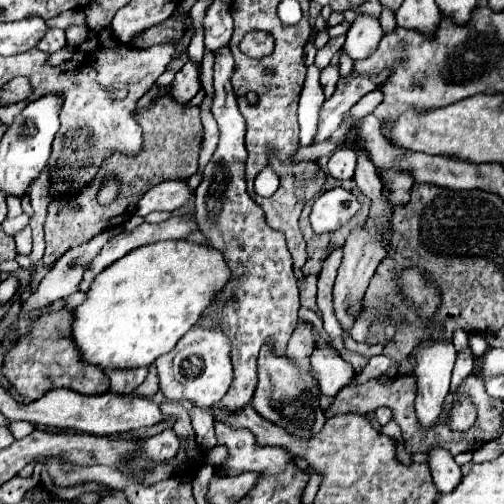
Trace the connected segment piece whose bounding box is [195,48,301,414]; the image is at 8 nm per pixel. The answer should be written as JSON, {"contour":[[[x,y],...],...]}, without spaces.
{"contour":[[[225,48],[215,58],[215,94],[211,106],[221,136],[217,150],[203,172],[203,180],[195,190],[197,230],[205,234],[209,246],[223,254],[231,270],[229,282],[215,294],[215,302],[209,308],[205,308],[197,322],[197,326],[203,328],[221,328],[231,338],[233,384],[217,404],[219,410],[225,410],[229,414],[245,408],[253,398],[257,386],[257,358],[261,346],[271,342],[275,354],[285,352],[285,344],[289,342],[289,336],[297,326],[297,310],[301,306],[285,236],[265,222],[261,206],[257,206],[251,200],[245,188],[245,118],[239,112],[237,98],[229,82],[231,74],[233,56],[231,50]]]}

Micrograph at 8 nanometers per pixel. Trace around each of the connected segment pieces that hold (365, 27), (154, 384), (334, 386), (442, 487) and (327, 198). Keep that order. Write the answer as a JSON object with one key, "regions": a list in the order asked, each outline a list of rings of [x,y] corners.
{"regions":[[[[363,14],[351,24],[343,50],[353,62],[357,62],[371,56],[377,50],[381,38],[383,38],[383,30],[379,20]]],[[[151,364],[151,366],[149,366],[149,376],[147,376],[147,380],[135,390],[133,396],[153,396],[153,394],[157,394],[157,390],[159,390],[157,370],[155,370],[155,366]]],[[[323,346],[311,354],[311,376],[319,382],[321,394],[333,396],[353,380],[355,370],[331,346]]],[[[433,446],[433,450],[429,450],[429,468],[437,490],[443,494],[453,490],[453,486],[457,486],[457,482],[461,480],[461,468],[445,448]]],[[[333,188],[321,194],[309,214],[309,222],[315,234],[335,232],[339,226],[347,224],[351,216],[361,208],[353,192],[347,192],[345,188]]]]}

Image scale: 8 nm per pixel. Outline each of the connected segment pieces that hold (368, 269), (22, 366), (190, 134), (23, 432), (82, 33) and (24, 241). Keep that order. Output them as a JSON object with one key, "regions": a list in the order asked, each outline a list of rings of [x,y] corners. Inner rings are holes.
{"regions":[[[[365,222],[361,226],[355,226],[351,230],[351,234],[347,236],[345,244],[343,244],[343,262],[339,266],[339,274],[335,280],[335,288],[333,288],[333,306],[335,306],[335,316],[341,322],[341,326],[345,330],[351,330],[353,326],[353,318],[349,318],[347,308],[353,306],[353,302],[359,302],[369,286],[369,280],[375,274],[375,268],[379,266],[379,262],[385,258],[385,242],[381,238],[381,230],[377,230],[377,226],[367,226]]],[[[57,310],[43,314],[33,322],[27,336],[21,336],[17,344],[9,350],[3,362],[3,374],[9,384],[29,402],[39,400],[53,388],[69,388],[79,394],[105,394],[109,392],[109,378],[103,370],[95,366],[85,366],[81,362],[79,350],[71,340],[71,310]]],[[[169,94],[155,100],[155,104],[149,110],[137,110],[137,122],[143,128],[143,152],[137,154],[137,158],[121,158],[121,154],[113,154],[113,158],[105,160],[105,166],[89,184],[85,190],[71,198],[55,198],[49,204],[49,214],[45,220],[45,254],[43,262],[51,266],[57,262],[69,248],[79,246],[83,242],[89,242],[95,234],[101,230],[111,230],[115,226],[121,226],[129,222],[129,218],[135,214],[137,202],[141,196],[155,184],[163,180],[187,180],[197,172],[197,158],[201,150],[201,140],[197,140],[197,134],[201,134],[201,118],[199,118],[199,106],[185,108],[183,104],[173,102]],[[105,178],[117,178],[119,180],[119,194],[109,204],[99,204],[97,192],[103,186]]],[[[13,421],[9,425],[9,429],[17,440],[28,436],[34,428],[35,427],[27,421]]],[[[70,26],[64,30],[67,43],[70,46],[80,46],[87,39],[87,28],[81,26]]],[[[27,226],[25,230],[15,234],[17,242],[17,254],[31,254],[31,228]]]]}

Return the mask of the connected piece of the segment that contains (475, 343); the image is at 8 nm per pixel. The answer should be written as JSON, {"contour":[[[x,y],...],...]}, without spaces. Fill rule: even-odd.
{"contour":[[[467,332],[467,338],[469,338],[469,346],[471,346],[471,350],[473,350],[475,358],[477,358],[477,356],[481,356],[481,354],[485,354],[485,352],[489,350],[489,346],[487,346],[487,342],[485,342],[485,336],[483,336],[483,334]]]}

